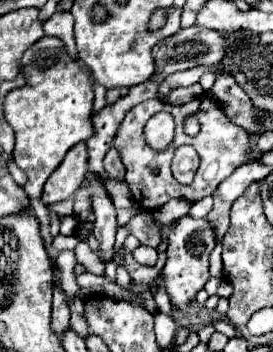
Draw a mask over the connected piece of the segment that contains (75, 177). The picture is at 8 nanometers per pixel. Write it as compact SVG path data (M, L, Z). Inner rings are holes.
M78 142L66 154L66 160L52 172L50 180L44 186L42 200L50 206L54 202L70 198L86 180L86 172L88 172L88 150L84 142Z

